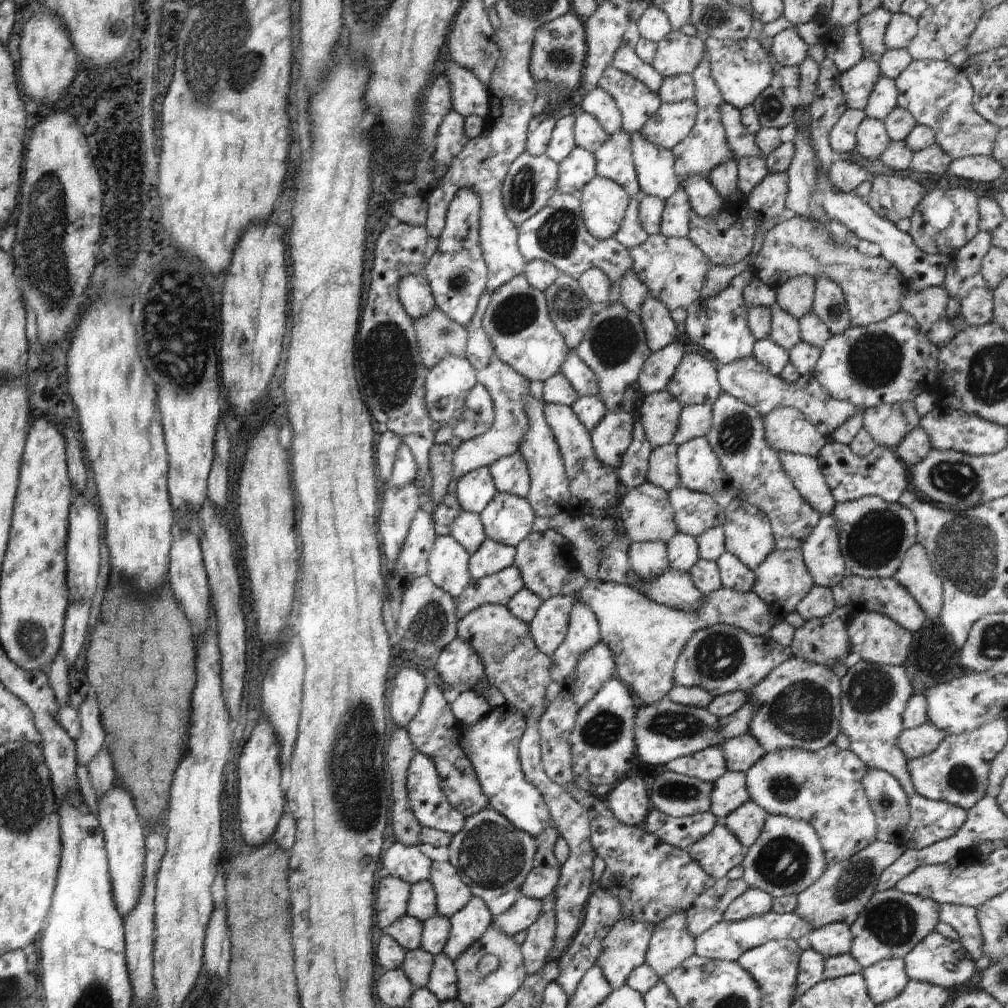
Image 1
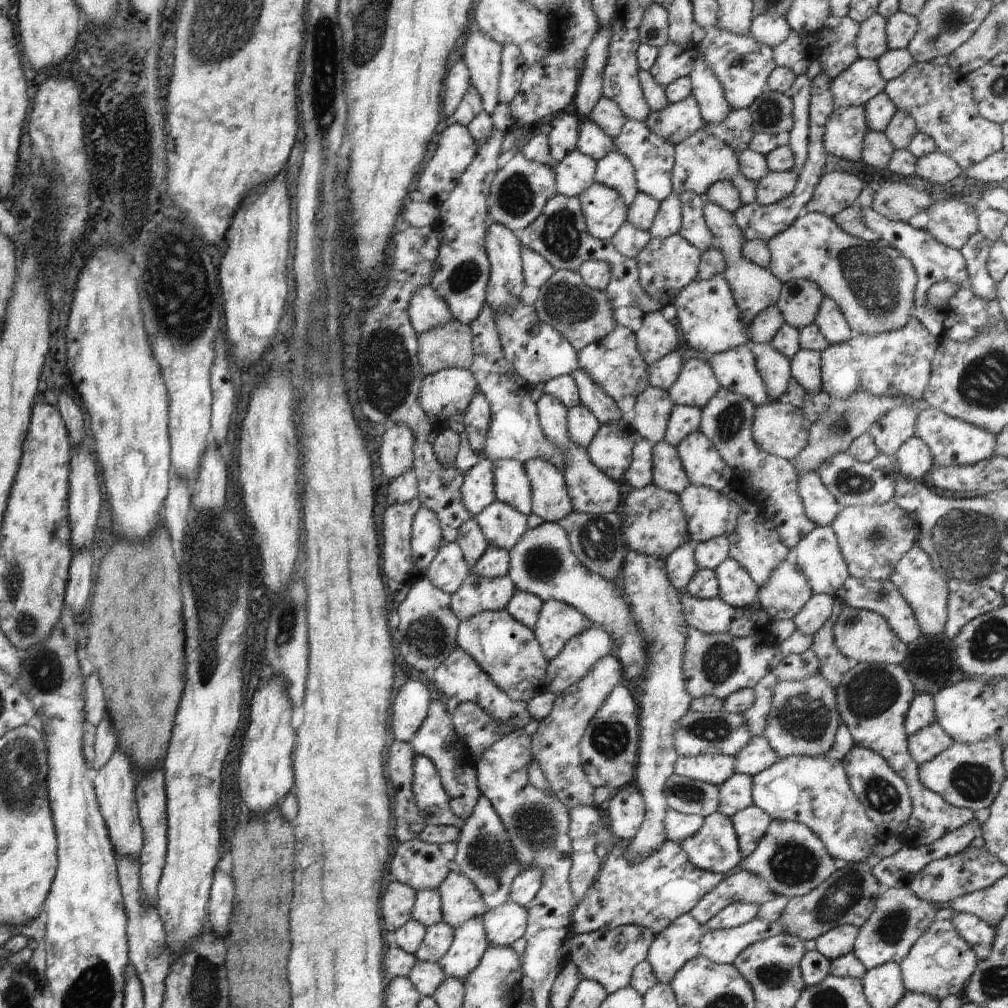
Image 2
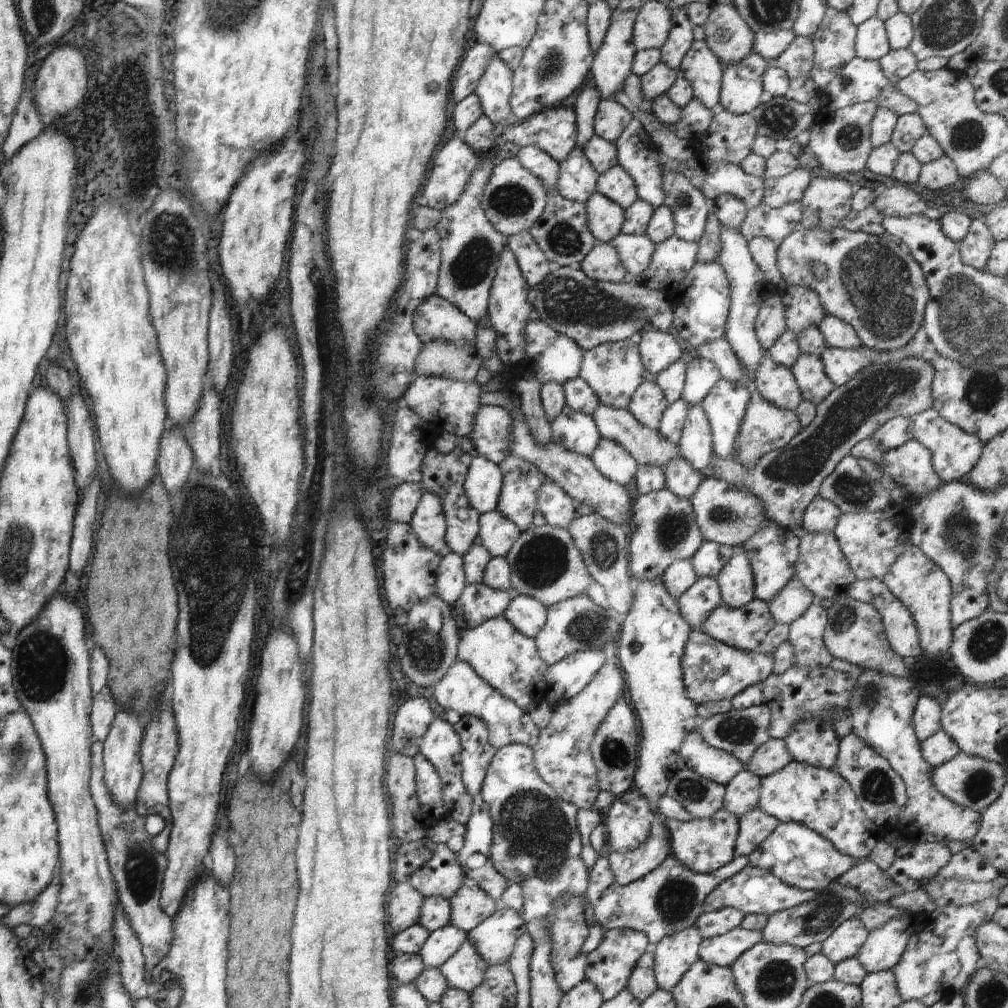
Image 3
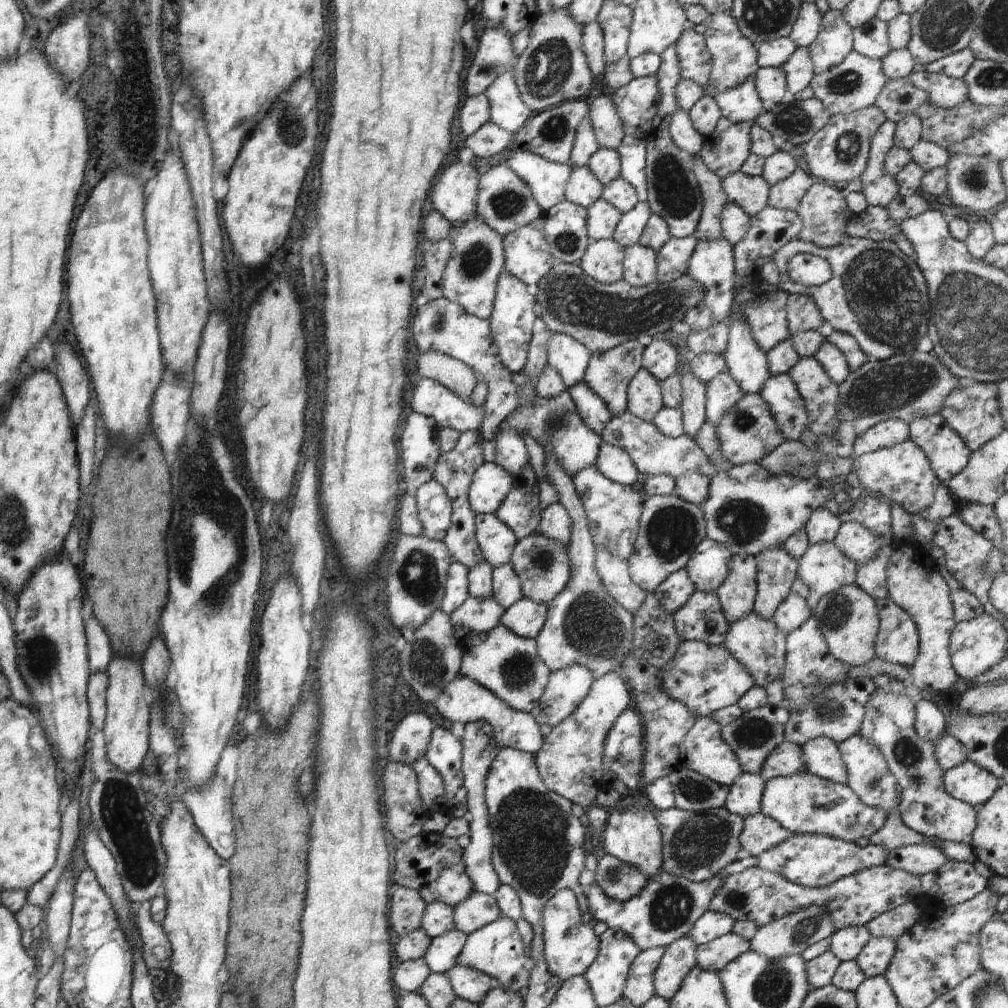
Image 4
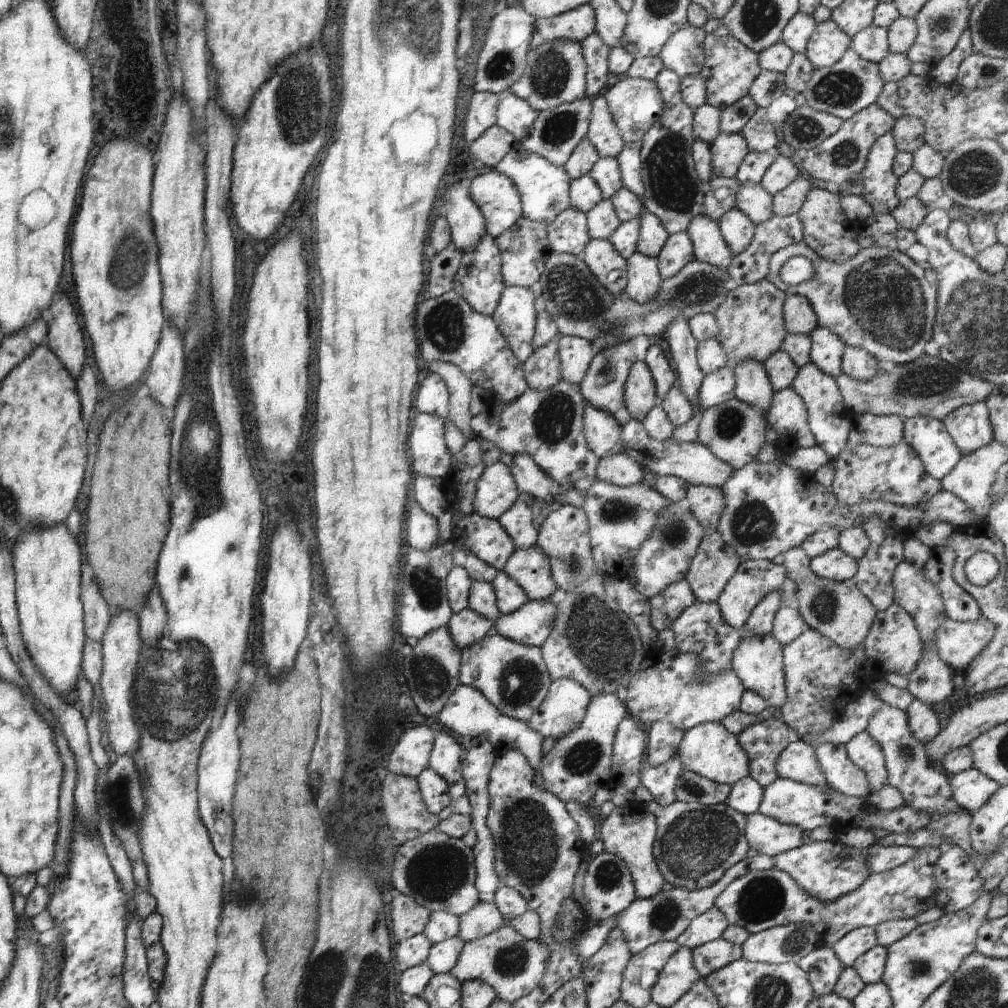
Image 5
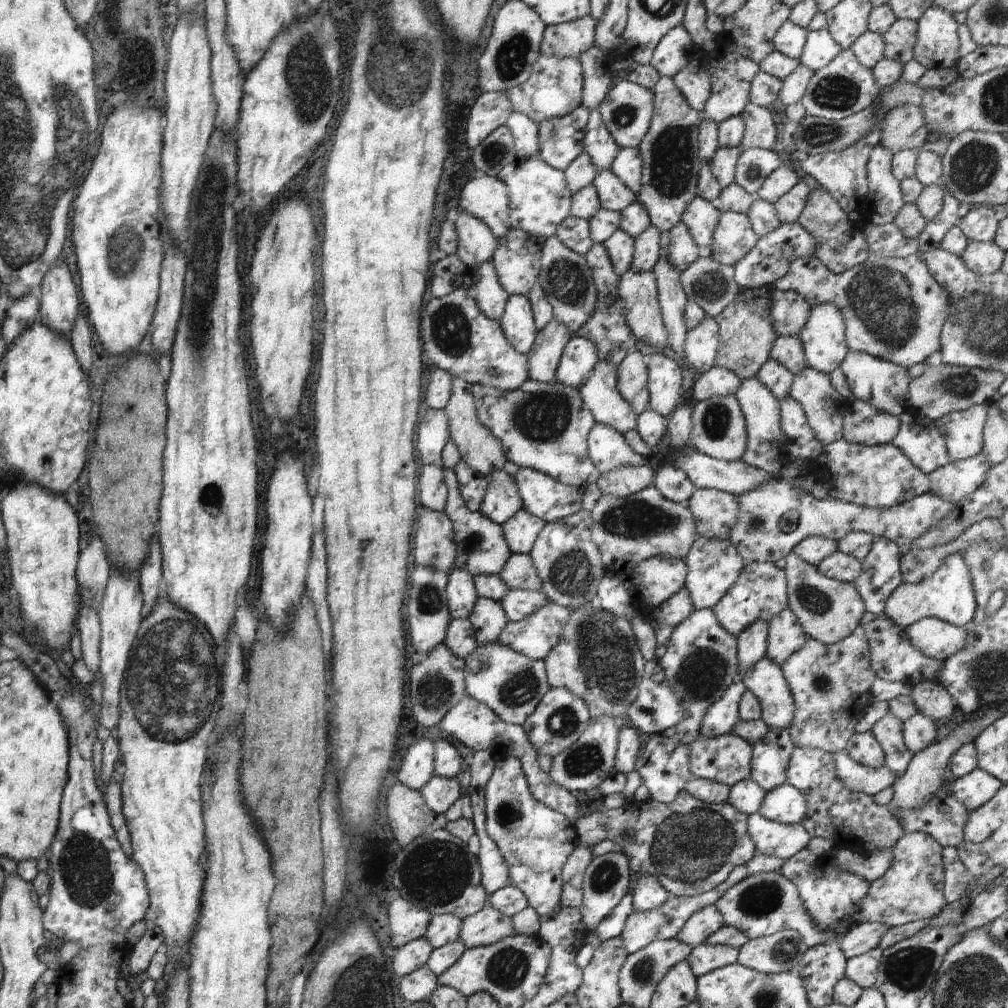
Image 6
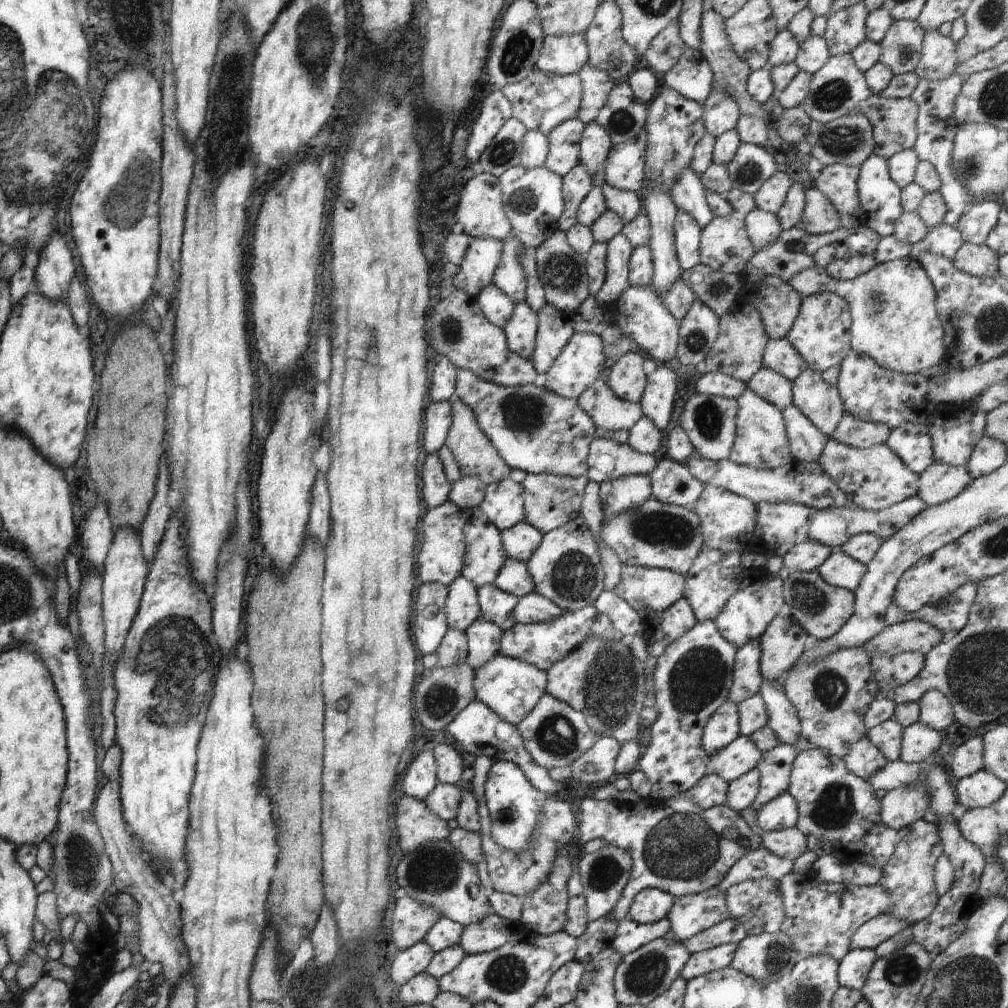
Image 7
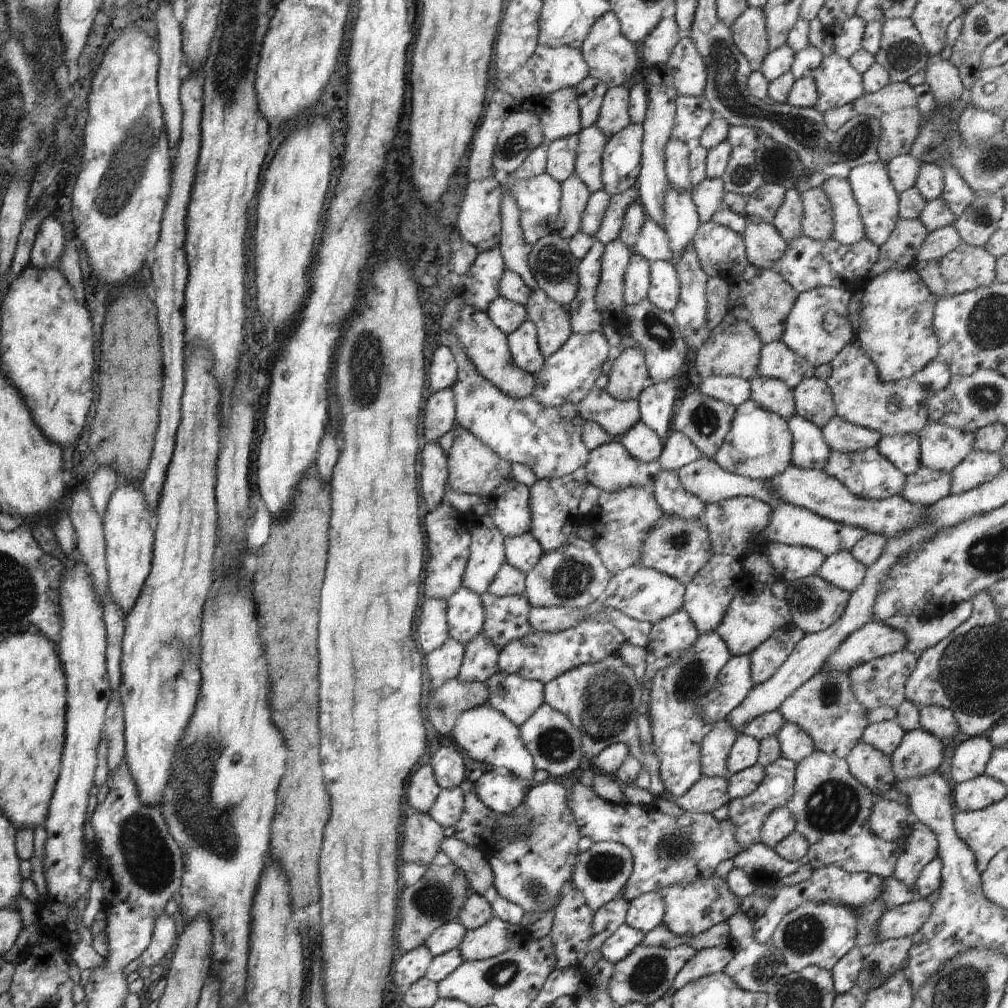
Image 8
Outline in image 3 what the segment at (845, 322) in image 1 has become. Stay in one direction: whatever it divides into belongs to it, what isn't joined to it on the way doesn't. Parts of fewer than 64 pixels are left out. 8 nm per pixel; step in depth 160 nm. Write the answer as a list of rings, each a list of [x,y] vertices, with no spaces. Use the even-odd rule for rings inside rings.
[[[825,313],[824,320],[817,327],[828,347],[854,350],[862,346],[854,328],[828,313]]]

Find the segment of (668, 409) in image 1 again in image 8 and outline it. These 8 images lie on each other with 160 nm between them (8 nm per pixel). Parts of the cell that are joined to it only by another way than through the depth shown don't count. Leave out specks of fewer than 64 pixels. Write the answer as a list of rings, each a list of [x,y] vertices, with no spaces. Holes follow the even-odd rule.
[[[636,347],[616,352],[607,376],[608,394],[621,401],[636,400],[645,388],[653,384],[644,355]]]

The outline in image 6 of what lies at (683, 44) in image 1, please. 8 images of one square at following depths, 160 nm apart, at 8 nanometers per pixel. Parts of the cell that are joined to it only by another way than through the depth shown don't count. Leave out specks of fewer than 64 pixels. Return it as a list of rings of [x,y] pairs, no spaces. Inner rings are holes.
[[[628,80],[621,81],[608,91],[597,110],[618,146],[638,147],[654,114],[654,93]]]

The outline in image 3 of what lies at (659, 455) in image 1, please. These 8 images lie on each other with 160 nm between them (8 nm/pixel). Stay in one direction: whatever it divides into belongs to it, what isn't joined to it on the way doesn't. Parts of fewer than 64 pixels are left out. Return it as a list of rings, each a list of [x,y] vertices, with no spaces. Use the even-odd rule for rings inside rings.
[[[684,457],[673,459],[664,469],[666,487],[676,496],[688,499],[696,492],[699,484],[704,480]]]

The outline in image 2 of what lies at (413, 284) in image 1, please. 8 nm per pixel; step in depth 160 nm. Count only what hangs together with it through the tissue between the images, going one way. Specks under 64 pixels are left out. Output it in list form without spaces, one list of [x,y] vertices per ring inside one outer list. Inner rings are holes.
[[[431,285],[417,288],[410,299],[408,314],[411,325],[418,335],[444,326],[454,319],[444,299]]]

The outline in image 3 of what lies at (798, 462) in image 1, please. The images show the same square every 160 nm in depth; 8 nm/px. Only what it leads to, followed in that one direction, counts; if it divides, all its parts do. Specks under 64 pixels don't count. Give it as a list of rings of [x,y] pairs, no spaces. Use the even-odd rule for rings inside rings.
[[[818,494],[804,511],[802,528],[812,534],[833,533],[840,515],[840,509],[834,503]]]

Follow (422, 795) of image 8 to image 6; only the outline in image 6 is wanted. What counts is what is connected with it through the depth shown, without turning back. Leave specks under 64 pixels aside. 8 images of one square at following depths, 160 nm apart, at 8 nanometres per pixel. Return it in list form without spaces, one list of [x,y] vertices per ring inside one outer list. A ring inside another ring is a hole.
[[[418,740],[406,752],[398,770],[398,782],[419,791],[434,775],[435,748],[431,740]]]

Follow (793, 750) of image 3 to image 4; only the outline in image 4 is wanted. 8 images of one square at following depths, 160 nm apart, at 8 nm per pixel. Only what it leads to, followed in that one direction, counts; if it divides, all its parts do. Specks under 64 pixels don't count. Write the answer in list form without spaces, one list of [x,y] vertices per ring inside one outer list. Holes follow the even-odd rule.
[[[816,737],[801,745],[807,771],[820,778],[848,784],[848,773],[838,745],[826,737]]]

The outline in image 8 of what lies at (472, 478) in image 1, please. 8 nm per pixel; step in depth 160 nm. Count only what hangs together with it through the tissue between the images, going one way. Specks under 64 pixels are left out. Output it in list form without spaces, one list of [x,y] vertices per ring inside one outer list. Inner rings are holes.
[[[512,478],[502,481],[484,499],[488,516],[504,537],[530,533],[532,515],[529,498],[529,486]]]

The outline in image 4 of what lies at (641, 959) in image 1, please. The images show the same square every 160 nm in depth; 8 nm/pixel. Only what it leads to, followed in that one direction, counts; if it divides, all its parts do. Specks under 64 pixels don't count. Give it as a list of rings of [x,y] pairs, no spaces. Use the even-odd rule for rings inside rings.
[[[608,927],[599,937],[599,951],[596,960],[583,974],[588,981],[597,1007],[607,1007],[623,996],[630,965],[641,951],[624,932]]]

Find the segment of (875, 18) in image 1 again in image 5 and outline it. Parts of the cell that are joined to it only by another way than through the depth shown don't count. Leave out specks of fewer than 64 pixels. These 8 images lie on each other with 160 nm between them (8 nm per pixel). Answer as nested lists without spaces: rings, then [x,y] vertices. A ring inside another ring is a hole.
[[[867,26],[851,37],[851,49],[868,62],[878,64],[890,53],[887,29]]]

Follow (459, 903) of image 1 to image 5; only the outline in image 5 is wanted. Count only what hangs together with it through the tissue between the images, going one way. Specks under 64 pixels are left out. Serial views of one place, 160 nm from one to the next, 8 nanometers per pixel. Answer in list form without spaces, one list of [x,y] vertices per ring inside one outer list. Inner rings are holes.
[[[480,901],[467,913],[459,916],[459,933],[457,934],[465,943],[485,937],[506,924],[494,903]]]

